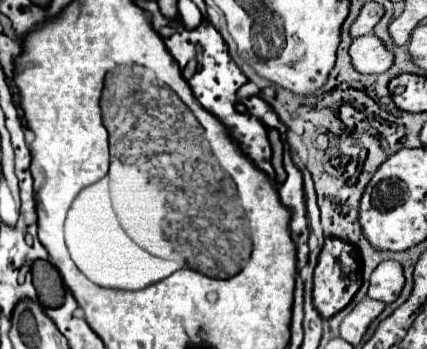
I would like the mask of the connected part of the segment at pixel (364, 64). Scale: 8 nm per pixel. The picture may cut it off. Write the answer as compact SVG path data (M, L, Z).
M366 34L362 38L352 40L350 58L352 66L360 74L382 74L394 62L394 56L384 48L382 40L378 40L374 34Z

